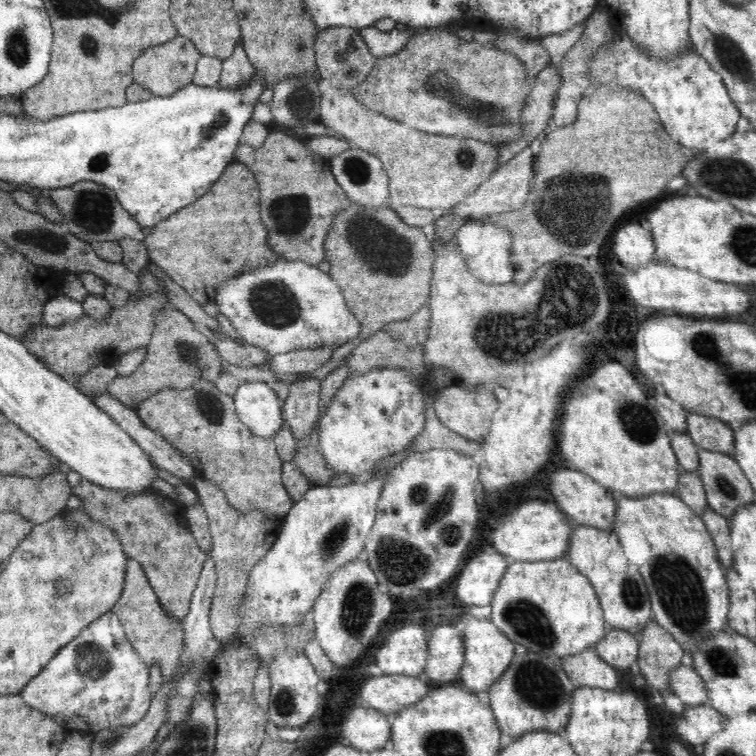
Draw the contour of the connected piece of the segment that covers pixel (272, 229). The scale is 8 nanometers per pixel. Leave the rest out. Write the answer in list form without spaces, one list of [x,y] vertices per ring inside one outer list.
[[[272,127],[266,141],[260,148],[242,143],[234,152],[234,158],[254,172],[254,177],[258,181],[261,198],[260,219],[268,231],[268,245],[278,255],[284,255],[288,261],[301,260],[318,266],[325,259],[325,238],[332,228],[332,220],[336,218],[336,214],[348,209],[350,203],[331,171],[330,161],[314,156],[306,143],[306,138],[297,137],[295,134],[289,134],[289,132]]]

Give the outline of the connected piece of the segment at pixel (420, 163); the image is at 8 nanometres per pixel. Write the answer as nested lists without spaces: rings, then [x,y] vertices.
[[[326,85],[322,89],[319,120],[328,128],[332,128],[338,136],[348,140],[350,146],[361,148],[381,160],[389,176],[392,209],[402,206],[436,211],[452,209],[466,196],[472,194],[482,182],[486,182],[500,167],[498,166],[498,151],[495,145],[484,144],[484,142],[472,140],[472,138],[458,140],[454,136],[434,136],[434,134],[418,132],[418,130],[404,126],[386,115],[361,106],[350,89],[338,89]]]

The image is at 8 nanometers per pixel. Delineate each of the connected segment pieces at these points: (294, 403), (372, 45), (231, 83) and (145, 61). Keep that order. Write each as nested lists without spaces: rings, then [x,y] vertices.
[[[306,377],[289,384],[289,395],[283,404],[283,420],[289,424],[293,437],[306,438],[320,412],[321,380]]]
[[[372,25],[363,29],[359,29],[369,51],[377,58],[384,56],[392,56],[394,53],[400,52],[406,46],[409,38],[416,33],[416,28],[408,28],[400,31],[394,28],[392,32],[388,32],[378,25]]]
[[[238,40],[232,56],[223,59],[223,70],[219,79],[220,88],[236,91],[250,82],[255,76],[255,69],[246,54],[243,42]]]
[[[178,34],[174,40],[158,46],[146,48],[136,60],[134,60],[133,78],[135,83],[150,90],[153,96],[172,96],[179,89],[193,83],[197,70],[198,58],[202,53],[198,51],[196,45],[188,38]]]

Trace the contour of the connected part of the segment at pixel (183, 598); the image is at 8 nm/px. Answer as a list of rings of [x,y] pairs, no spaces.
[[[62,463],[60,469],[67,476],[71,494],[81,496],[83,511],[90,514],[92,520],[105,524],[115,532],[126,557],[142,566],[162,608],[174,621],[184,624],[190,611],[192,594],[209,556],[198,547],[182,505],[162,496],[155,489],[142,494],[129,494],[98,486],[66,464]]]

